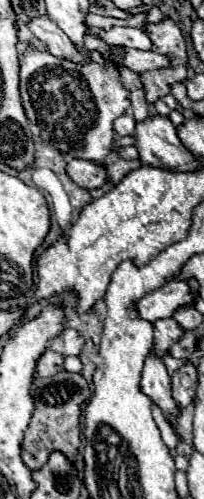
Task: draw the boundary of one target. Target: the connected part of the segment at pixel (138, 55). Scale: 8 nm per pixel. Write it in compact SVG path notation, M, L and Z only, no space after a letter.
M123 48L121 64L125 68L133 70L135 74L141 74L141 72L147 72L147 70L169 66L169 58L163 58L161 54L155 54L155 52L143 52L143 50L135 50L135 48Z

